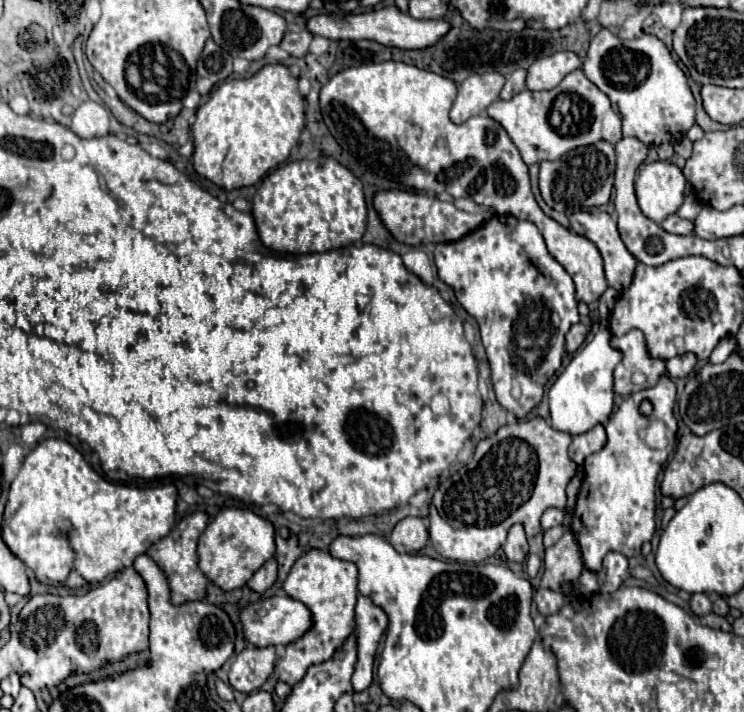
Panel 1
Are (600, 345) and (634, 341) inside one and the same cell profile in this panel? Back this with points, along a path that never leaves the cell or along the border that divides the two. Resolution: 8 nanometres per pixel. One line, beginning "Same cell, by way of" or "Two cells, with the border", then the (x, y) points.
Two cells, with the border (613, 336), (611, 344), (623, 353), (622, 360), (620, 361), (620, 363), (618, 363), (618, 366), (615, 368), (615, 393)

